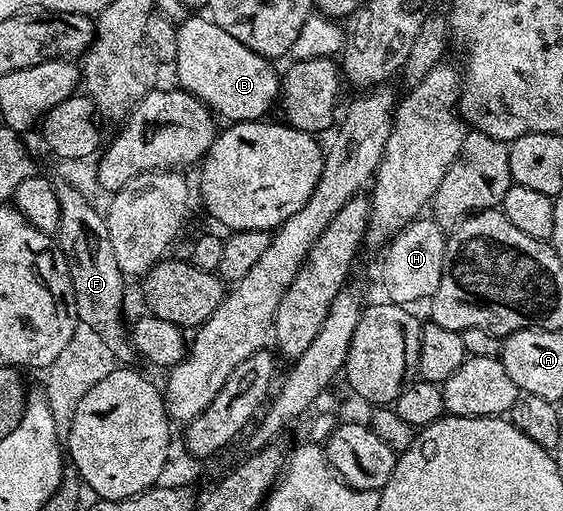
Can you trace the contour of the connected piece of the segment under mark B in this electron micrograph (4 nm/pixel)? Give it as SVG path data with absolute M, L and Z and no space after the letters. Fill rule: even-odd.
M189 16L183 22L177 25L178 32L178 52L174 69L176 69L176 78L179 89L184 90L188 94L193 94L198 100L205 102L212 111L213 115L219 116L225 123L234 122L259 122L267 119L268 114L277 105L280 97L280 79L281 75L276 74L276 70L271 61L262 56L258 56L258 52L250 52L250 48L246 48L246 44L242 44L242 40L234 40L234 36L230 36L230 32L226 32L226 28L222 28L211 17L195 18Z

